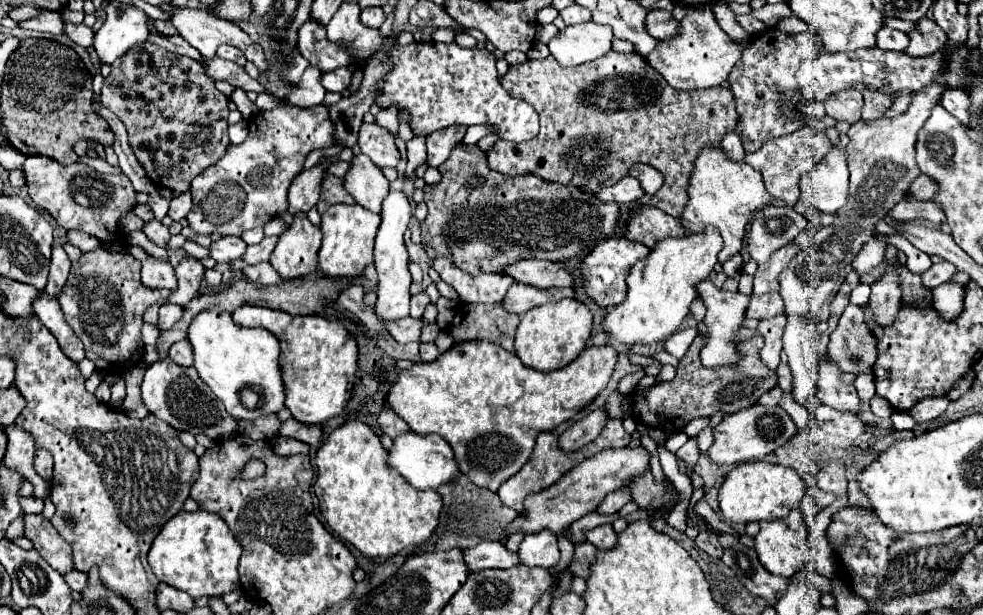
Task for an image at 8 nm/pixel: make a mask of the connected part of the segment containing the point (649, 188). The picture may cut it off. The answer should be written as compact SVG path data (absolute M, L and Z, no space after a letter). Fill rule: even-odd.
M644 163L634 165L630 169L630 175L640 181L646 195L654 195L660 189L660 185L664 185L664 177L660 177L660 171L652 169L650 165L644 165Z

